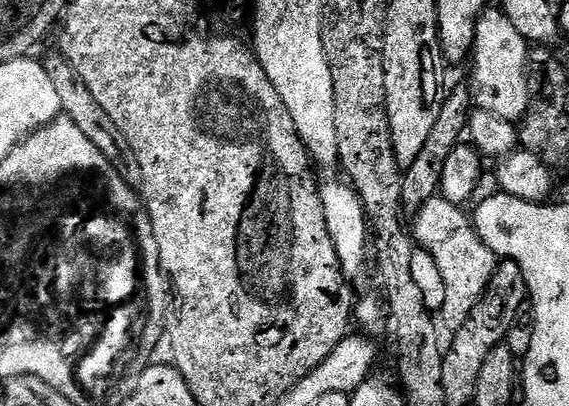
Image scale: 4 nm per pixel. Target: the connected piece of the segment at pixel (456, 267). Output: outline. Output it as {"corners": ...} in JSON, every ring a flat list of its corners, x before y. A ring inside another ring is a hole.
{"corners":[[442,196,428,199,422,208,417,210,412,227,412,237,425,252,436,259,440,275,444,278,444,307,440,311,441,324,447,325,450,331,459,329,468,319,472,307,482,298,482,292,497,272,500,261,492,250,478,238,471,218,465,208,453,205],[466,212,466,213,465,213],[422,244,422,245,421,245]]}

